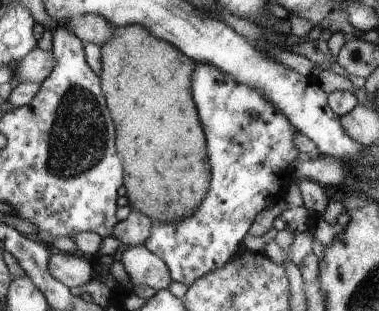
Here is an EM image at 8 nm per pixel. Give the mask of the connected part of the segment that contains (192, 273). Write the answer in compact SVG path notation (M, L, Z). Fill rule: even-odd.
M195 64L193 71L194 80L194 98L198 98L198 114L202 114L202 122L204 122L205 139L208 143L208 156L209 156L209 171L210 171L210 186L209 192L206 193L206 198L202 200L202 204L198 206L198 210L190 216L190 218L184 218L176 224L168 224L168 222L158 222L158 220L153 220L152 232L150 233L150 238L146 240L145 247L161 258L166 266L169 268L170 276L174 282L182 282L184 286L194 285L199 278L205 277L206 274L226 266L231 258L234 258L238 254L238 249L243 242L244 236L246 236L250 226L252 226L252 221L256 218L259 212L262 212L264 208L268 208L270 204L278 202L282 198L282 188L284 186L288 187L288 182L292 181L292 174L290 171L290 163L298 159L299 150L294 146L294 136L296 136L297 130L288 122L286 116L274 106L273 103L266 100L266 94L242 84L242 82L236 82L230 74L224 74L222 70L218 70L218 66L210 66L210 64Z

